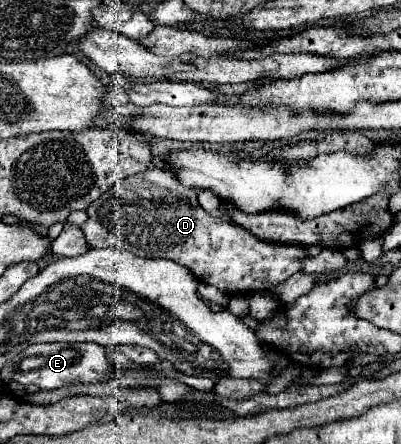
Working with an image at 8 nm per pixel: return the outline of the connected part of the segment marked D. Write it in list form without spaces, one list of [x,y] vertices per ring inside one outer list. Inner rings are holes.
[[[161,169],[149,173],[115,183],[87,207],[89,219],[81,229],[91,247],[125,247],[143,257],[169,257],[227,295],[265,291],[271,283],[277,285],[301,271],[305,253],[299,245],[261,241],[243,227],[205,213],[197,203],[197,189],[181,185],[175,173]],[[149,173],[157,183],[147,179]]]

